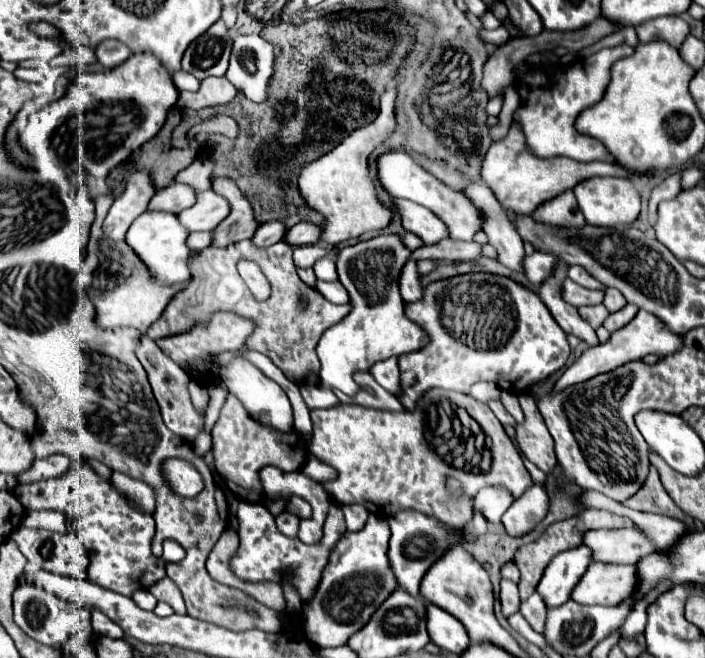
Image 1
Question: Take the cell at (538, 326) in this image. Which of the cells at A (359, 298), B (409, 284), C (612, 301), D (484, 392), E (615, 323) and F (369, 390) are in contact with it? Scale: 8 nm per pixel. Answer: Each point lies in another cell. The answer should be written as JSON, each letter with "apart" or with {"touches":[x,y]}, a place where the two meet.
{"A":{"touches":[419,327]},"B":{"touches":[419,300]},"C":"apart","D":{"touches":[485,382]},"E":"apart","F":{"touches":[401,403]}}

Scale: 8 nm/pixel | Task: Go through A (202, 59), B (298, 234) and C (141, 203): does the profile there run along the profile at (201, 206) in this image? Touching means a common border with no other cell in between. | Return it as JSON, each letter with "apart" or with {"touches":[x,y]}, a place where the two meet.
{"A":"apart","B":"apart","C":"apart"}

